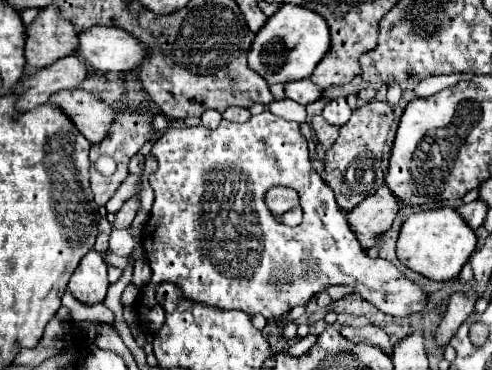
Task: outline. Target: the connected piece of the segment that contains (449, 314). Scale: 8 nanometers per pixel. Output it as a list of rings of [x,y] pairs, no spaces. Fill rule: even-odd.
[[[464,291],[454,293],[448,301],[446,307],[446,315],[440,323],[440,327],[436,329],[436,343],[438,345],[448,345],[450,337],[458,331],[458,327],[470,317],[472,307],[474,307],[476,299],[464,299]]]

